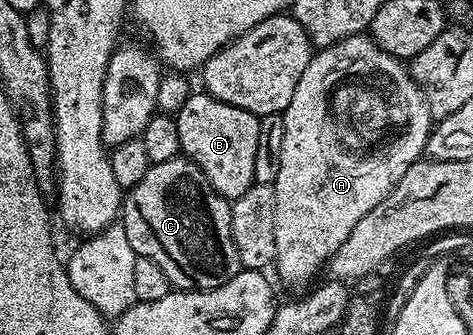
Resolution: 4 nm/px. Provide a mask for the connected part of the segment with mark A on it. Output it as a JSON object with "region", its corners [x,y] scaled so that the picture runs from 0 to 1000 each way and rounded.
{"region":[[[778,101],[742,107],[696,143],[674,146],[638,233],[630,233],[622,293],[613,293],[613,316],[605,316],[596,343],[596,472],[579,552],[579,812],[592,821],[596,845],[634,860],[670,833],[677,800],[681,812],[715,734],[740,710],[740,687],[748,687],[799,603],[818,591],[850,519],[899,463],[918,361],[865,194],[816,161]]]}

